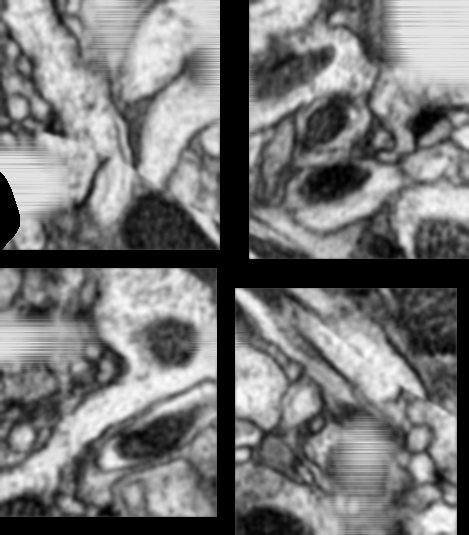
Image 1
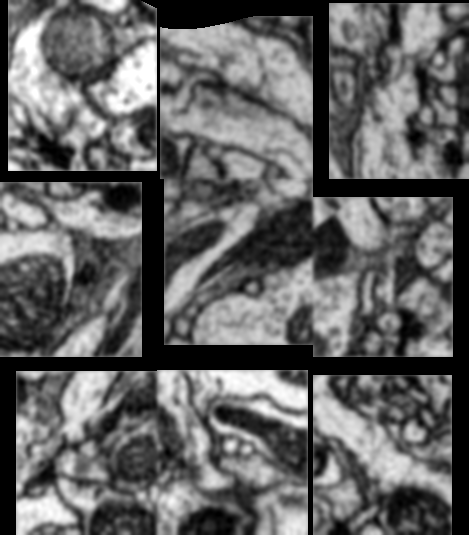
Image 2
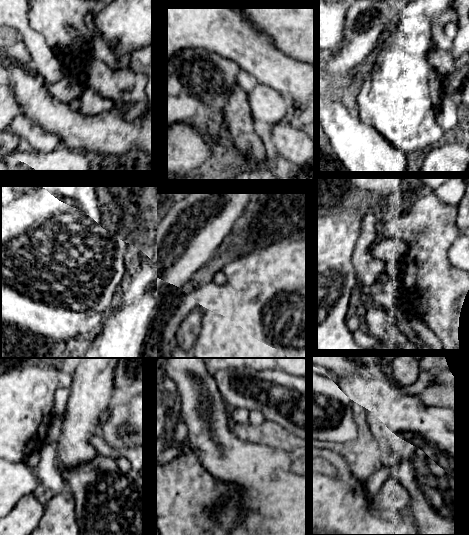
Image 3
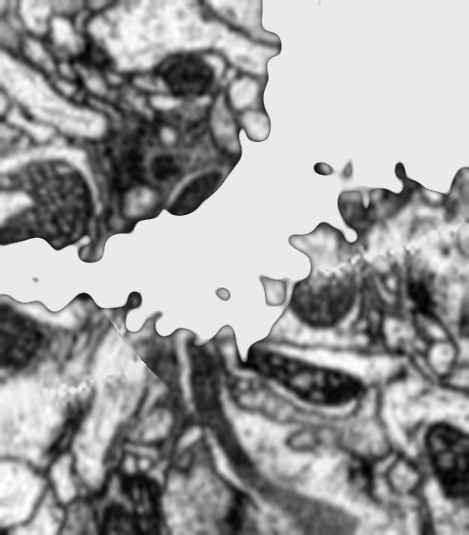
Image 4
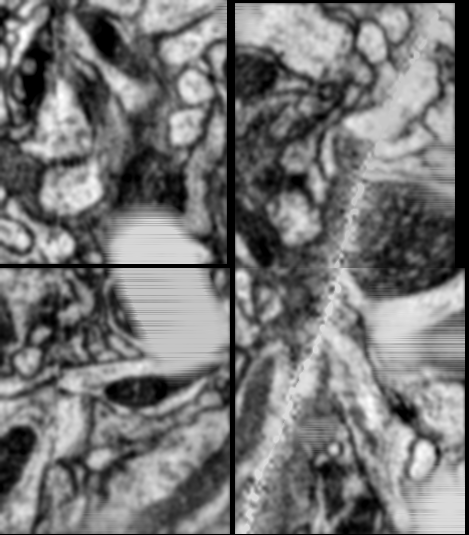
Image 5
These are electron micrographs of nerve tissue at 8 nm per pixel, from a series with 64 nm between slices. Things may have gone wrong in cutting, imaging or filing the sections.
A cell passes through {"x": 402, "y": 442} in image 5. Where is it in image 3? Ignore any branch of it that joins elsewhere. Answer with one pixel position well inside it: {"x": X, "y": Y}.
{"x": 92, "y": 389}

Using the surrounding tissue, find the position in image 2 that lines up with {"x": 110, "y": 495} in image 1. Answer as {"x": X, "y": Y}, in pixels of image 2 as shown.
{"x": 335, "y": 510}

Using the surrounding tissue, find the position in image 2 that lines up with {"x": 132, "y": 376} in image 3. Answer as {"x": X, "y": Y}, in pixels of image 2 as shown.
{"x": 148, "y": 405}

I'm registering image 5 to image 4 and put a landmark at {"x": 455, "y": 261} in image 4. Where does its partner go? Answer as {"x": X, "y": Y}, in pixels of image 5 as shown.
{"x": 8, "y": 276}

